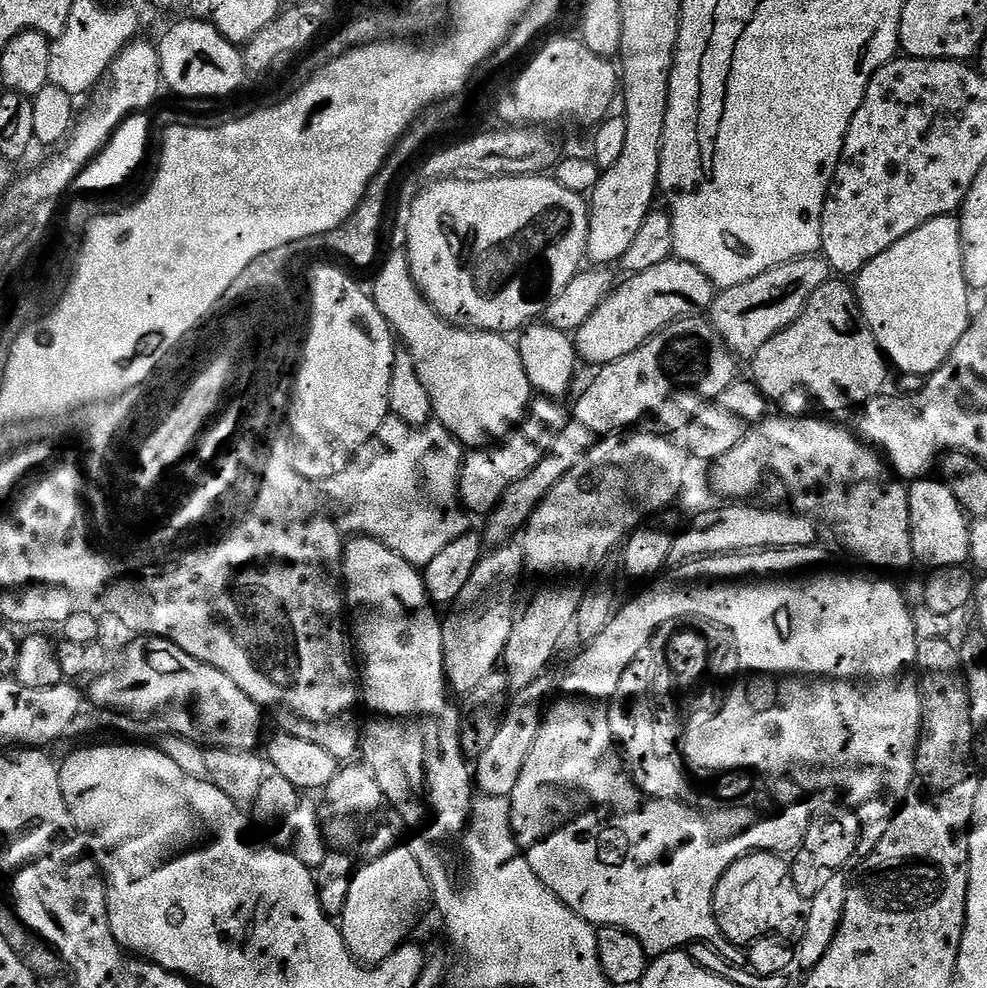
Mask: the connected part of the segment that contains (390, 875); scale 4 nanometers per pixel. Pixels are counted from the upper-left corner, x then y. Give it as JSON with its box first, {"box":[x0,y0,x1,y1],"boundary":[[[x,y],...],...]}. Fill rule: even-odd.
{"box":[338,828,432,966],"boundary":[[[388,828],[382,829],[372,844],[384,849],[353,871],[344,915],[338,920],[349,954],[364,966],[380,964],[397,952],[400,945],[411,937],[408,935],[415,930],[420,915],[432,904],[430,882],[426,882],[408,847],[401,843],[388,848],[392,844],[392,832]]]}

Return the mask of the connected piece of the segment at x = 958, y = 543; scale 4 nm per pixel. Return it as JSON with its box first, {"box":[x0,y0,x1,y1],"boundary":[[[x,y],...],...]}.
{"box":[908,477,971,568],"boundary":[[[923,477],[908,488],[912,555],[930,568],[965,565],[971,554],[970,522],[949,487],[938,478]]]}

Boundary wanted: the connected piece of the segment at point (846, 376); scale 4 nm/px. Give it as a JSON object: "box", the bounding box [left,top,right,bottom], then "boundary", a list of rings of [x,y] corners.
{"box":[750,278,890,416],"boundary":[[[830,278],[806,302],[802,314],[786,330],[774,334],[762,350],[750,358],[752,364],[751,383],[764,395],[769,405],[776,404],[786,416],[811,416],[813,414],[836,414],[847,408],[863,406],[885,390],[890,365],[878,346],[870,326],[864,320],[860,304],[851,283],[840,278]]]}

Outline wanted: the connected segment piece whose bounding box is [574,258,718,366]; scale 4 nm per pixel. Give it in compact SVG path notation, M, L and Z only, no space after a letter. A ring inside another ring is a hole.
M669 258L650 270L638 272L627 277L624 285L617 287L594 310L574 334L576 355L581 361L595 366L618 362L626 354L634 354L652 336L658 335L668 324L686 316L704 314L712 307L718 292L712 280L685 260Z

